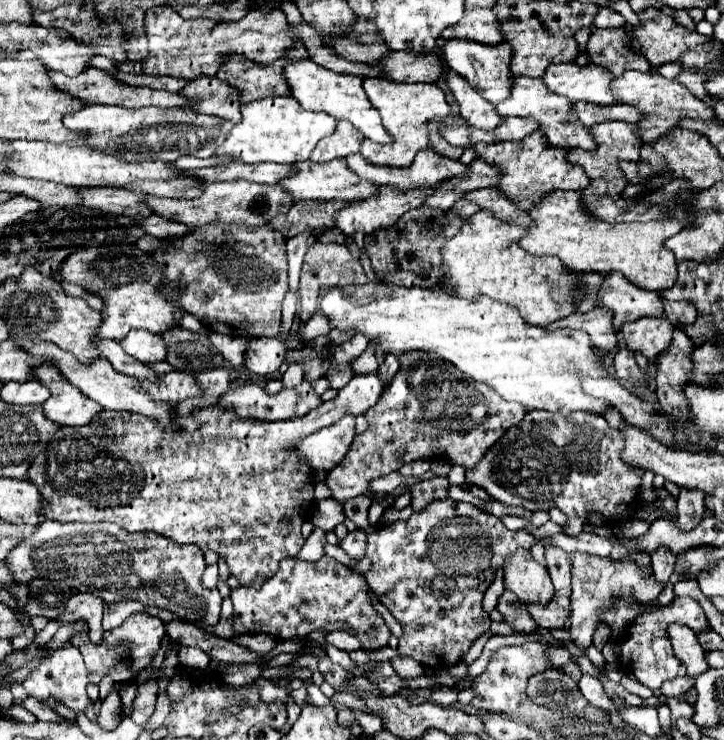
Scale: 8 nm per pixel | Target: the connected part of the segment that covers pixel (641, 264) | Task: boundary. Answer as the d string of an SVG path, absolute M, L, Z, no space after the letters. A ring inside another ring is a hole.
M550 191L528 213L532 223L520 239L520 247L532 255L554 255L572 273L622 273L630 283L648 291L664 291L676 283L674 255L662 243L684 227L682 221L664 219L620 225L592 221L584 213L580 191Z

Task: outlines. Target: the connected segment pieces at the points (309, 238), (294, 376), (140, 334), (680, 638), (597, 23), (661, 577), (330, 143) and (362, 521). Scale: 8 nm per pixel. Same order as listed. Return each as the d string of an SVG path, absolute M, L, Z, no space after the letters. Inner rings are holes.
M300 233L286 241L286 253L288 261L289 288L297 291L304 256L309 247L315 242L311 233Z
M294 363L288 367L288 371L282 375L282 383L284 387L294 387L304 379L304 371L302 371L302 363Z
M130 331L122 339L122 349L142 361L142 363L154 363L164 361L164 343L160 341L160 335L148 333L148 331Z
M672 623L672 627L668 625L668 637L672 641L676 657L682 661L682 665L686 667L686 671L692 677L696 677L704 669L708 669L708 663L704 659L704 651L702 651L702 647L700 647L692 629Z
M600 7L600 11L592 19L594 27L620 27L624 25L624 17L608 7Z
M658 549L652 553L652 567L654 567L654 577L656 581L666 589L670 583L670 575L674 571L674 553L670 553L668 549Z
M338 121L334 135L322 139L310 155L310 161L330 161L346 157L348 153L358 153L364 135L348 121Z
M360 495L360 497L348 499L348 501L344 503L344 513L346 513L346 517L348 517L350 521L354 521L358 527L364 527L367 534L372 533L372 531L376 529L376 527L368 523L368 519L366 519L370 505L372 505L372 501L370 501L368 495Z

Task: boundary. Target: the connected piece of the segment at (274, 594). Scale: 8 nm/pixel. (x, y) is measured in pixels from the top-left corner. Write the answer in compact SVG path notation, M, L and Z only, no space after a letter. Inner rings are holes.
M288 557L288 561L280 561L280 569L264 581L262 589L250 589L250 587L238 587L232 589L230 595L232 603L234 603L234 631L236 633L266 633L272 639L294 639L294 637L306 637L310 631L316 629L324 629L328 623L348 623L348 629L354 633L354 637L362 643L364 651L376 651L388 645L388 637L392 637L390 629L386 627L384 619L376 613L376 609L372 607L372 599L368 595L368 583L364 581L364 577L360 573L356 573L354 569L338 563L336 559L324 557L316 563L306 563L306 561L294 561L292 557ZM368 625L376 625L378 627L378 635L374 639L366 637L366 629Z

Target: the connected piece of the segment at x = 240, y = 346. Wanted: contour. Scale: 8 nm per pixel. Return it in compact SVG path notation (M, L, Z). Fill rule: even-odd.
M210 333L210 341L230 365L234 365L236 369L240 367L242 353L248 345L246 337L228 337L228 335L220 335L220 333Z

